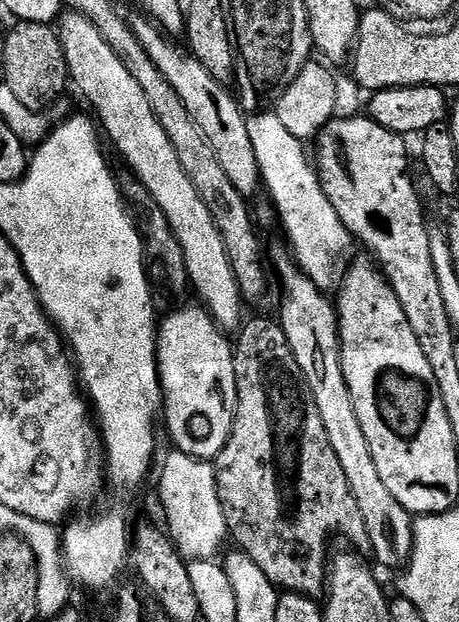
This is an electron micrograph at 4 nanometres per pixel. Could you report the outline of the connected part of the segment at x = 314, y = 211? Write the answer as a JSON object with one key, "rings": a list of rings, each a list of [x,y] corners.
{"rings":[[[274,111],[253,114],[248,120],[248,136],[252,139],[252,149],[256,151],[256,163],[260,167],[265,192],[270,192],[274,200],[274,209],[290,240],[294,260],[319,289],[333,290],[348,272],[346,256],[350,253],[352,238],[324,191],[315,162],[311,154],[310,157],[306,154],[307,146],[284,127]]]}

